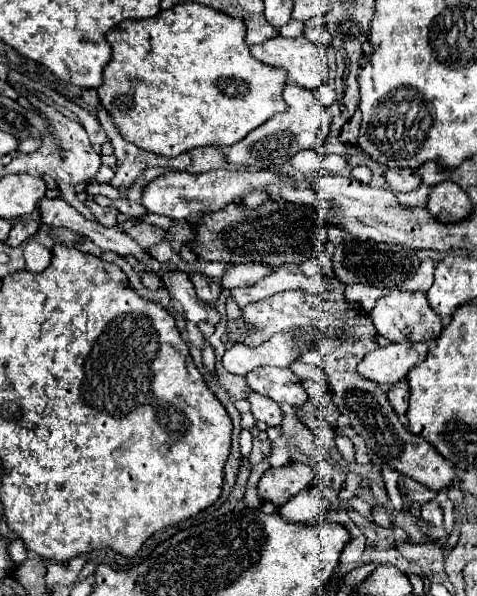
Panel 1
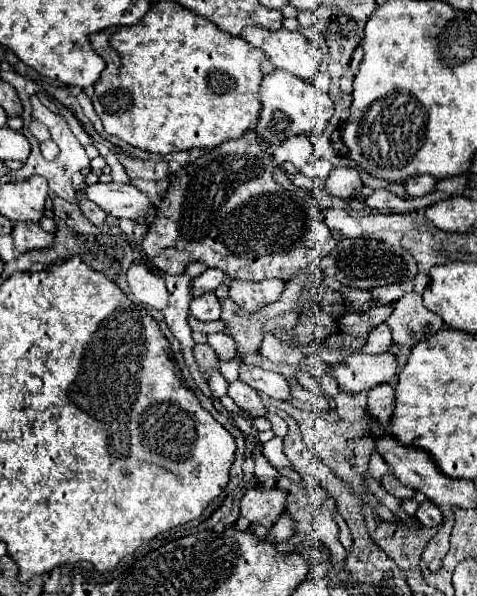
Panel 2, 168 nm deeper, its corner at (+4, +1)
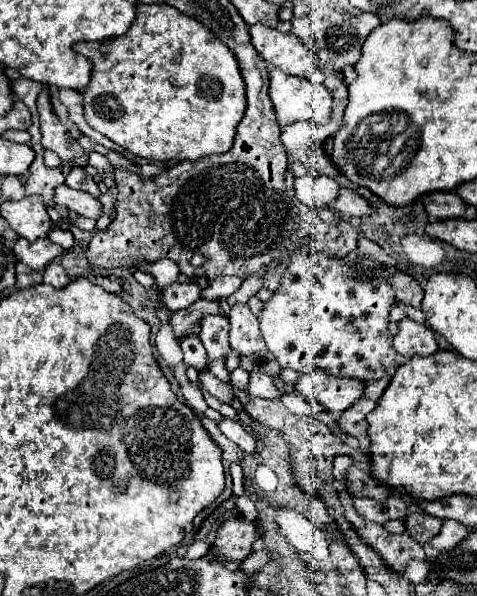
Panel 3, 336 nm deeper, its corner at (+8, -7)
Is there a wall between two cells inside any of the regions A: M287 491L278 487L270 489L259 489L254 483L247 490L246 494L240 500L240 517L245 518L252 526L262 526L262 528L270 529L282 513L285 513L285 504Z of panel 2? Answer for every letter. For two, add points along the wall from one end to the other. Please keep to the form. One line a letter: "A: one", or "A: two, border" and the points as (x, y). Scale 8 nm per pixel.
A: one

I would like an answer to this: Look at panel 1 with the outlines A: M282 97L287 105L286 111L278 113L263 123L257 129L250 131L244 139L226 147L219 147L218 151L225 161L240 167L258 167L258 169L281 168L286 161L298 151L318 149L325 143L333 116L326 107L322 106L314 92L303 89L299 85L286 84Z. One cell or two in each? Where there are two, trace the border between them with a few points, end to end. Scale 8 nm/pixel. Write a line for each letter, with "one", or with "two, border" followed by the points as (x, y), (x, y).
A: one

